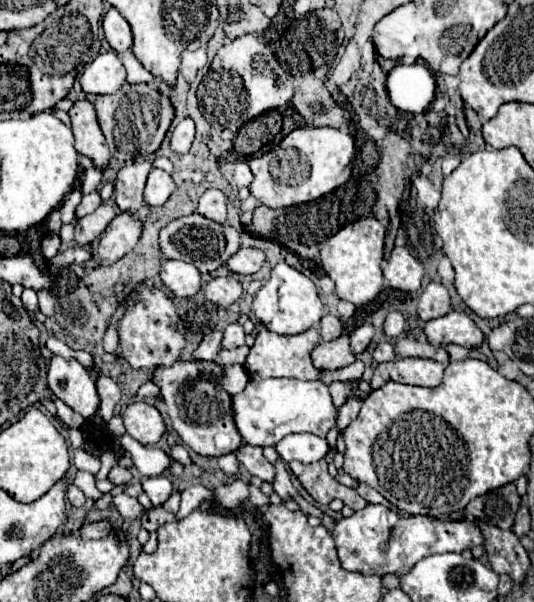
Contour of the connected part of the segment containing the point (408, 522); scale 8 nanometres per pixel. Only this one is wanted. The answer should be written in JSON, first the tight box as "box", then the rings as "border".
{"box":[333,505,485,575],"border":[[[367,505],[355,511],[351,517],[341,517],[333,529],[335,547],[339,553],[341,567],[345,571],[361,575],[387,575],[387,573],[409,573],[417,561],[433,553],[473,549],[485,543],[485,537],[475,523],[475,519],[445,519],[445,517],[425,517],[425,515],[407,515],[401,517],[385,505]]]}

